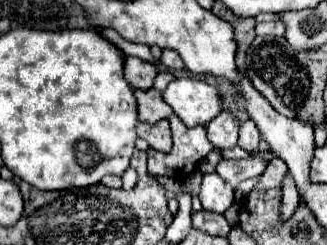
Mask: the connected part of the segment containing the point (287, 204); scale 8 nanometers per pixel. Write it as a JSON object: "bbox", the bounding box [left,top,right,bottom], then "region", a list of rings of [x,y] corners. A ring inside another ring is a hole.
{"bbox":[282,175,300,219],"region":[[[286,175],[286,179],[284,179],[284,197],[282,197],[282,211],[284,211],[284,219],[286,217],[290,217],[292,215],[292,211],[296,209],[296,205],[298,205],[298,201],[300,201],[300,197],[298,197],[298,193],[296,193],[296,185],[294,185],[294,181],[290,179],[290,175]]]}

